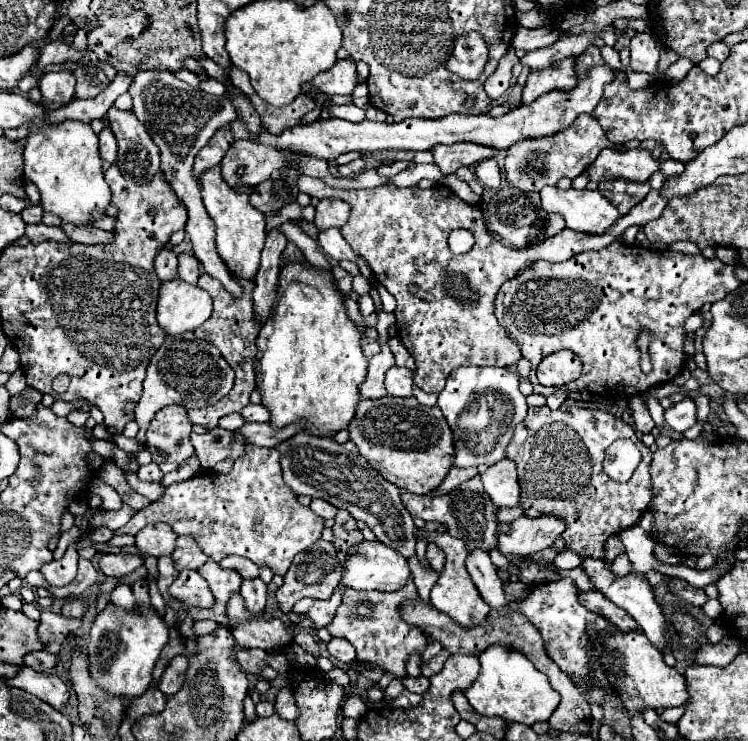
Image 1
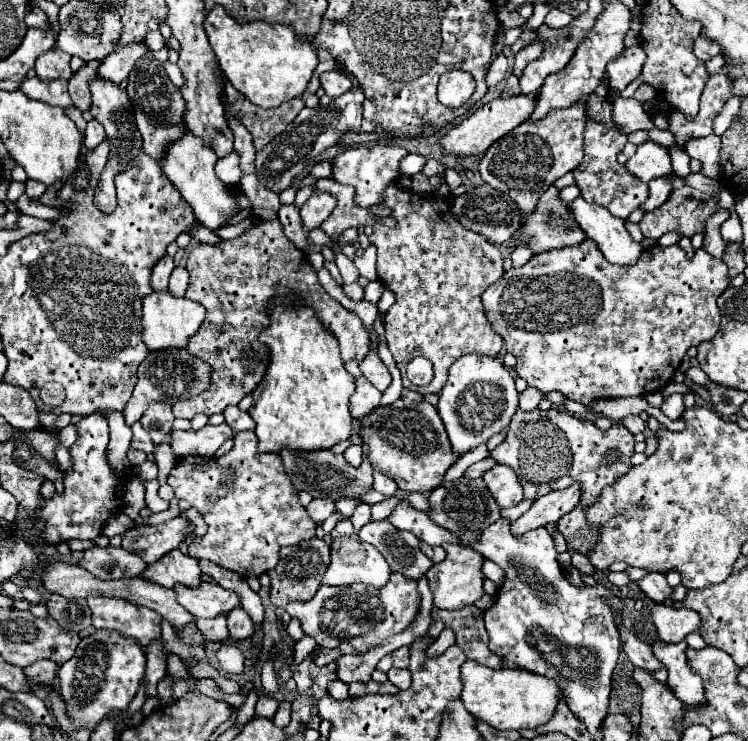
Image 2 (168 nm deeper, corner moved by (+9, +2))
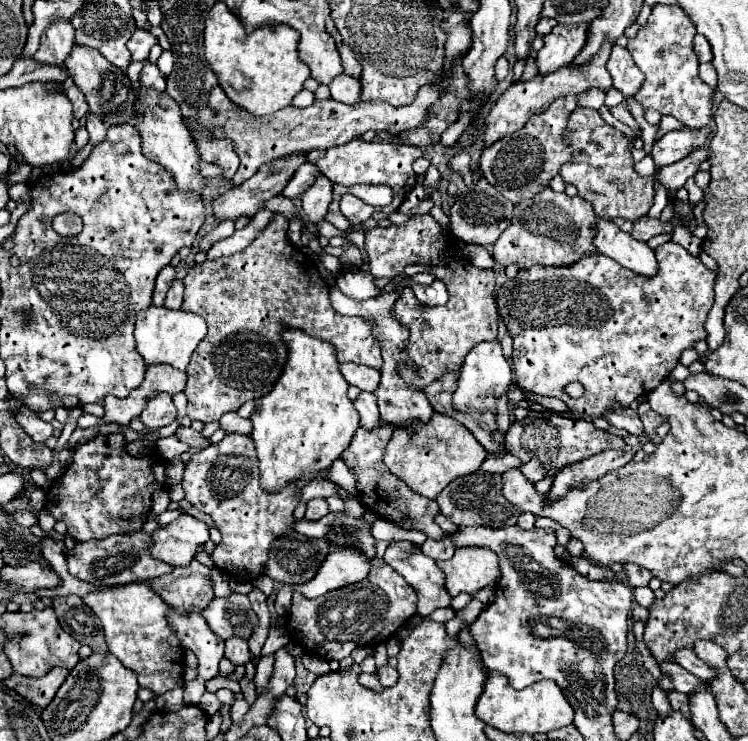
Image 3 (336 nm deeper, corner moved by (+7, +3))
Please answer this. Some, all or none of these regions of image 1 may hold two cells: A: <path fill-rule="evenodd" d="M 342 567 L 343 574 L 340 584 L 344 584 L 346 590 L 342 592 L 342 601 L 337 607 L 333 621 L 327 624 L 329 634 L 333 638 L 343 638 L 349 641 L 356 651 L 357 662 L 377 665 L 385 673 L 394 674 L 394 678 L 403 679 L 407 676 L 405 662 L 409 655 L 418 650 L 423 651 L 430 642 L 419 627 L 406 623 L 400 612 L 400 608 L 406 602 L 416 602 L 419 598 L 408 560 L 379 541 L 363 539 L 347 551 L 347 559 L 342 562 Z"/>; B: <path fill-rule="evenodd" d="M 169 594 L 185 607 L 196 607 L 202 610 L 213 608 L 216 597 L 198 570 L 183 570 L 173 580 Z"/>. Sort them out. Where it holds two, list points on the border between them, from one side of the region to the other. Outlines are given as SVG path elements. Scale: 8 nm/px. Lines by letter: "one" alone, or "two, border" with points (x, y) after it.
A: two, border (410, 573), (402, 587), (390, 592), (376, 589), (359, 590), (350, 587), (346, 588)
B: one

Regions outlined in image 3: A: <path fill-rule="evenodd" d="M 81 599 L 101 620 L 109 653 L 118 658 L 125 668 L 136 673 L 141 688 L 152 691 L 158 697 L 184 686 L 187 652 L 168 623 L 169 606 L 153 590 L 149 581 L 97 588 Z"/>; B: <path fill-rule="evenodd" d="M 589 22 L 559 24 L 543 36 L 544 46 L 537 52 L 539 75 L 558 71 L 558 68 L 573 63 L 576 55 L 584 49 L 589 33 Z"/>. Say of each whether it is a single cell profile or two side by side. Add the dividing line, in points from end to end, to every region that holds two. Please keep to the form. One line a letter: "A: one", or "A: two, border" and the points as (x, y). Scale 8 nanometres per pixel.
A: one
B: one

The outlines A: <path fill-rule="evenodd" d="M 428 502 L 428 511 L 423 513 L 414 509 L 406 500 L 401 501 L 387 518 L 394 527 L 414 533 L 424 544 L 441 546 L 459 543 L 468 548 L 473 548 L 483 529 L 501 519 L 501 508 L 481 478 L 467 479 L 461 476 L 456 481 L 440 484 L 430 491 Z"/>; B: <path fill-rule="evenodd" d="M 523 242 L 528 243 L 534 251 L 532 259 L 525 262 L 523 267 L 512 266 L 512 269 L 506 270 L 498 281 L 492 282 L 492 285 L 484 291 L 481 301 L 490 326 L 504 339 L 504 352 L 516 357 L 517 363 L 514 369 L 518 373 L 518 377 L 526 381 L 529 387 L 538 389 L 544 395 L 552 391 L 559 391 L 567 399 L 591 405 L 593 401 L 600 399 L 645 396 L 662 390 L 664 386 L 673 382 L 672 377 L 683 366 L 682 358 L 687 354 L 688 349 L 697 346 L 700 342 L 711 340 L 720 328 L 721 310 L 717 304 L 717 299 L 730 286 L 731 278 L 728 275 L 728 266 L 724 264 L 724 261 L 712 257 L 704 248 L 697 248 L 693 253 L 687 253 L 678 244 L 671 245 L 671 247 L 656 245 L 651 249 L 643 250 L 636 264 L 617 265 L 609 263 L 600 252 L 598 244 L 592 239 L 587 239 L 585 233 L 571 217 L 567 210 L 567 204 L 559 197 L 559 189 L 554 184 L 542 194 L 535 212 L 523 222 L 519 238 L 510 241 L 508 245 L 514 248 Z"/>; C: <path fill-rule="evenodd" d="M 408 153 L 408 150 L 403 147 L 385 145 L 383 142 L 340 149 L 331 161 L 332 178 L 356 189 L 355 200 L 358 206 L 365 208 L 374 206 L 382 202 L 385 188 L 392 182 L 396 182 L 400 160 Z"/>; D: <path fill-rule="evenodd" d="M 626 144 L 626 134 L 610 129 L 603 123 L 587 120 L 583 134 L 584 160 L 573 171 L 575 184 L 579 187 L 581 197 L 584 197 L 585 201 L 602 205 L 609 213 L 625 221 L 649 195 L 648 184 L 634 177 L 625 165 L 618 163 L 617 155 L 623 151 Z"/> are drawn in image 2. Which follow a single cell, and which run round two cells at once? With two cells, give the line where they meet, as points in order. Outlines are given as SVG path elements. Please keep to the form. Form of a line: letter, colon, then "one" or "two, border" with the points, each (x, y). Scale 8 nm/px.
A: two, border (427, 513), (427, 516), (432, 521), (449, 530), (458, 542)
B: two, border (587, 239), (567, 247), (551, 248), (535, 254)
C: one
D: one

